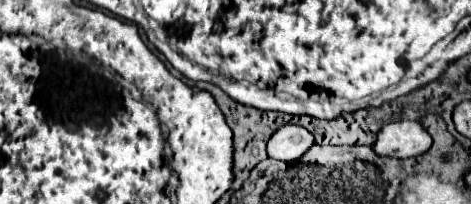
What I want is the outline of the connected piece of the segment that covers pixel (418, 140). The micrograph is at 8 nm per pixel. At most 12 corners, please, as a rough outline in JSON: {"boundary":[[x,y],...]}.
{"boundary":[[420,122],[384,126],[372,148],[380,156],[428,152],[432,136]]}

